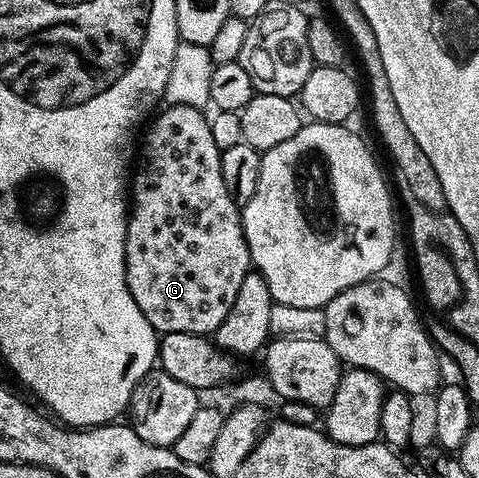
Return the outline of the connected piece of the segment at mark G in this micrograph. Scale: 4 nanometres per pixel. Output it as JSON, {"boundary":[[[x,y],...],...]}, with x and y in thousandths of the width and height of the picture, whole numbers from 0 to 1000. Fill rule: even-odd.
{"boundary":[[[347,220],[342,228],[309,257],[307,270],[292,291],[290,328],[284,333],[282,362],[273,372],[273,429],[265,439],[269,467],[261,496],[265,603],[273,611],[273,619],[282,619],[282,636],[290,636],[290,653],[299,653],[299,661],[307,661],[307,669],[330,701],[357,695],[399,695],[436,703],[453,692],[457,678],[466,678],[466,669],[474,669],[474,653],[482,653],[482,636],[491,636],[491,619],[499,619],[499,600],[507,594],[507,577],[524,571],[520,521],[511,500],[511,481],[503,475],[503,439],[497,425],[489,423],[482,402],[474,402],[474,385],[466,385],[463,314],[449,301],[449,285],[441,285],[436,247],[420,230],[397,222]]]}

